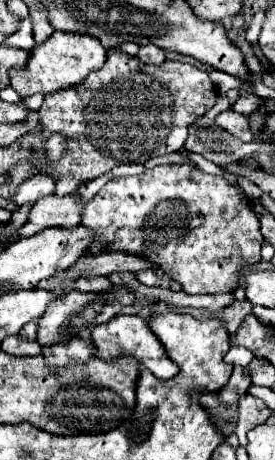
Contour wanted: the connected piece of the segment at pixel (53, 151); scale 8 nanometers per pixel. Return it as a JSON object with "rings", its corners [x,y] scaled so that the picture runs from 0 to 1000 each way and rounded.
{"rings":[[[196,291],[196,300],[175,304],[175,343],[204,348],[218,343],[218,335],[233,335],[233,296]]]}

